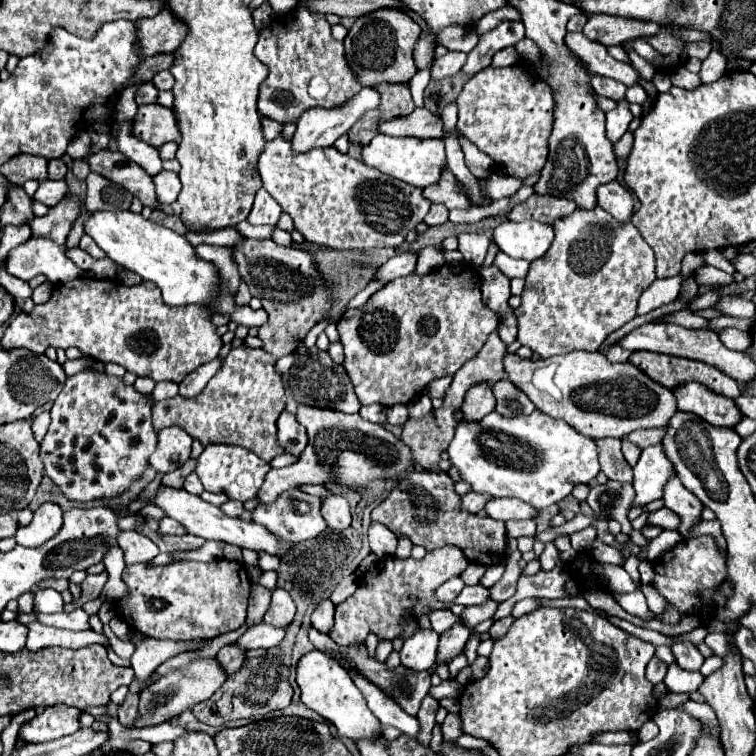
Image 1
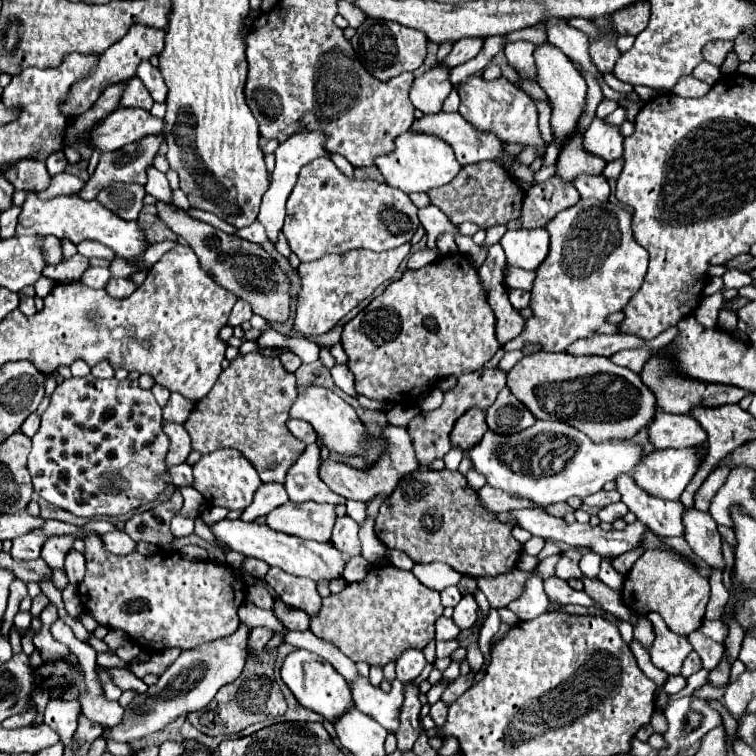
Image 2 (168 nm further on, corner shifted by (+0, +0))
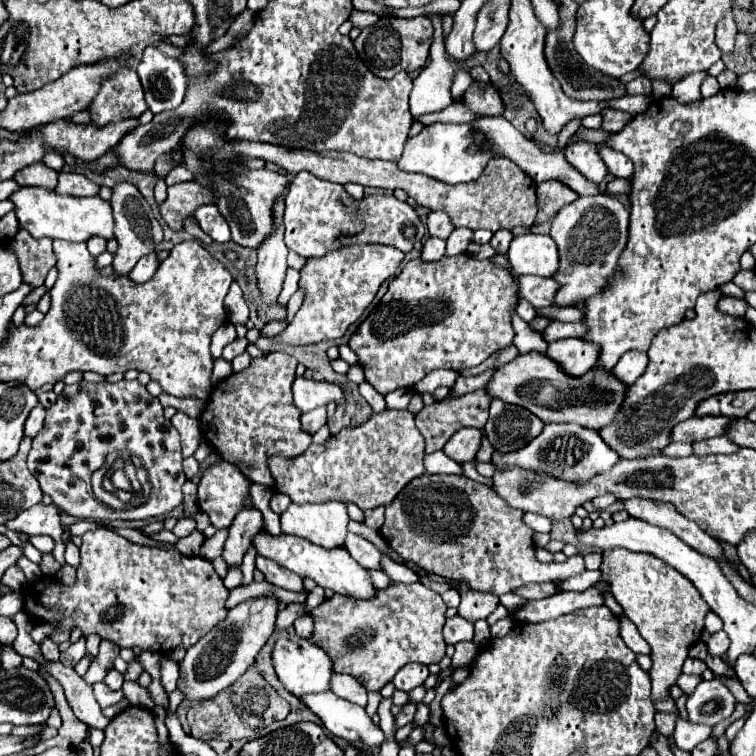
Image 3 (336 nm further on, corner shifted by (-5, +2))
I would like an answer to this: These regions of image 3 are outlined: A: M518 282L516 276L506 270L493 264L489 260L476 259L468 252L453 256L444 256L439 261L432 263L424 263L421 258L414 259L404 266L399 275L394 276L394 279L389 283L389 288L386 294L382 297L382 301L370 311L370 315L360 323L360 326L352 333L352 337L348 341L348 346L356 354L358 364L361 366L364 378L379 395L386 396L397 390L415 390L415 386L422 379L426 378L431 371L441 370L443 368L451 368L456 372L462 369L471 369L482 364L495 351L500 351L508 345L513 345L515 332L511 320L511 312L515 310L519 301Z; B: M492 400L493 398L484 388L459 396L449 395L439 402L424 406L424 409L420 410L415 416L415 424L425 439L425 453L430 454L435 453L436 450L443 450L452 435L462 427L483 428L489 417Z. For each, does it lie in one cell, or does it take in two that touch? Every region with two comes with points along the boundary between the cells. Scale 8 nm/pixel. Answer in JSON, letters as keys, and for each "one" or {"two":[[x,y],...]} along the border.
{"A":"one","B":"one"}

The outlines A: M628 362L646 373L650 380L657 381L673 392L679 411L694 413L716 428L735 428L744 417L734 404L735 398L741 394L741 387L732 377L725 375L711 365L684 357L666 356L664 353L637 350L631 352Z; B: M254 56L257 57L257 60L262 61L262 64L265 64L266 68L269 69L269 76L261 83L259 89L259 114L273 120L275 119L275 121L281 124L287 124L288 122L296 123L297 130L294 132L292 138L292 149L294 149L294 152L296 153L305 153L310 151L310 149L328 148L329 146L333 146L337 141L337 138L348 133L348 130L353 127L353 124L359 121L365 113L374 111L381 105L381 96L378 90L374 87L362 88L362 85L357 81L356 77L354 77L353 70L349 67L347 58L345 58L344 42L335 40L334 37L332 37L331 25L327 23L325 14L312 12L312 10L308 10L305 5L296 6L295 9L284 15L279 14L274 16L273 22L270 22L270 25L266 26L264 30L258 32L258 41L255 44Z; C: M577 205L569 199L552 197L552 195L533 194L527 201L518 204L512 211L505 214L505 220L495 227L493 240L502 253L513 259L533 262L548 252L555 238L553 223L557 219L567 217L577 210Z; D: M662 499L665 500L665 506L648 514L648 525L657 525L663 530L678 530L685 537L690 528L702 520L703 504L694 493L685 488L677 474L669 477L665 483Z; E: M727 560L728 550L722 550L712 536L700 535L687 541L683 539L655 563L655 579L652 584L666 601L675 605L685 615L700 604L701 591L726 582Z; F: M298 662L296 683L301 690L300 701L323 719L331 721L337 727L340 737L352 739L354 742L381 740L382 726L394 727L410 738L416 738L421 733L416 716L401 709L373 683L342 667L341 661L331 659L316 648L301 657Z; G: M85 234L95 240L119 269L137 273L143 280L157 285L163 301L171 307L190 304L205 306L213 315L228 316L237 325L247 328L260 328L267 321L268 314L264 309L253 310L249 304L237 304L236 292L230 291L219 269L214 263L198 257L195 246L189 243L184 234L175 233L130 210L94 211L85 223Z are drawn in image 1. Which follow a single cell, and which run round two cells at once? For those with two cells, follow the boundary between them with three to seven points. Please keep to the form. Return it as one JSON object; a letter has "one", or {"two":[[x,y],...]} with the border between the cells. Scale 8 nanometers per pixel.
{"A":{"two":[[671,390],[678,384],[696,381],[711,391],[730,397],[733,400]]},"B":{"two":[[361,87],[343,104],[332,107],[309,107],[296,122]]},"C":{"two":[[506,218],[513,221],[533,219],[548,223],[551,226]]},"D":{"two":[[664,507],[670,508],[680,518],[678,530]]},"E":"one","F":{"two":[[351,672],[349,675],[352,682],[362,694],[366,706],[380,722],[381,726]]},"G":"one"}

